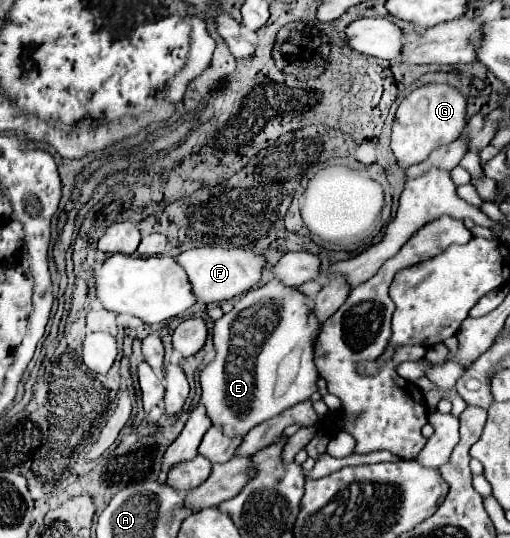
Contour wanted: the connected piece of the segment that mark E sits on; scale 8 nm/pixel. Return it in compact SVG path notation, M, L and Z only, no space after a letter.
M271 280L261 288L253 288L233 306L231 312L223 314L213 324L213 346L215 358L209 362L199 376L201 404L207 410L213 426L219 426L225 436L245 436L251 428L269 420L303 400L309 400L317 392L319 372L315 368L313 338L319 330L319 320L313 310L313 300L293 286L285 286L281 280Z

